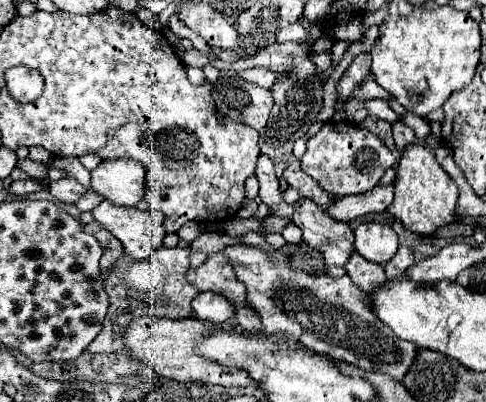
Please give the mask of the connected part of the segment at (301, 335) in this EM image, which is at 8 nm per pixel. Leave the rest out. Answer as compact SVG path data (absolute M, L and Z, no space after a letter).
M243 244L227 246L223 254L233 262L233 272L245 286L247 304L261 318L263 334L289 334L309 350L359 366L367 372L385 372L393 380L401 380L413 364L419 348L411 342L399 340L393 330L377 320L365 292L353 284L349 274L341 278L331 278L329 274L307 274L293 270L287 254L267 254Z

